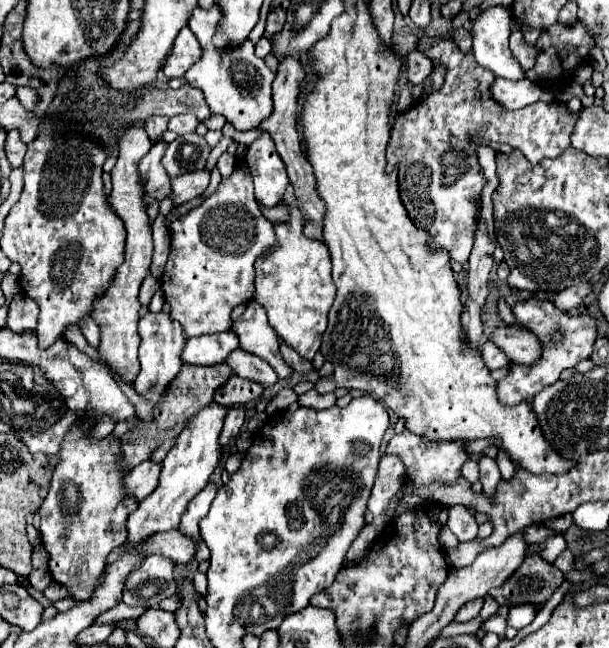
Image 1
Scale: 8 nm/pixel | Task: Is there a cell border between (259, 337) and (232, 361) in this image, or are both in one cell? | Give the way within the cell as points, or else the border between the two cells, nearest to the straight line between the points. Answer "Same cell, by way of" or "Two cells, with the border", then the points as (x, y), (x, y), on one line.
Two cells, with the border (239, 347), (245, 350), (245, 352), (250, 352), (266, 360), (277, 373), (278, 379)

